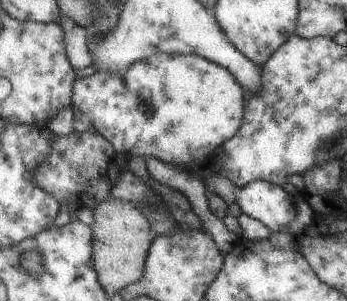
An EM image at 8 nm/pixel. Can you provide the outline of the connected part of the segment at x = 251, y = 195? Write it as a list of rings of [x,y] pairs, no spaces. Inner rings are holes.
[[[255,180],[236,193],[242,213],[261,221],[268,229],[279,232],[297,217],[295,199],[281,186]]]

